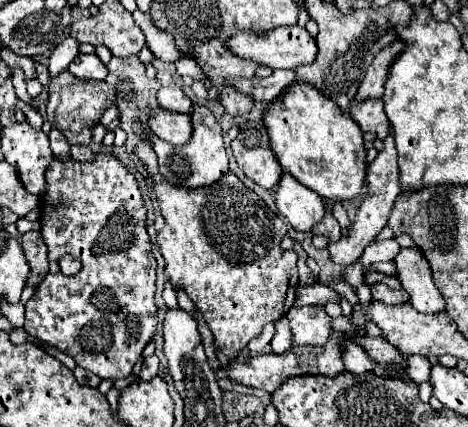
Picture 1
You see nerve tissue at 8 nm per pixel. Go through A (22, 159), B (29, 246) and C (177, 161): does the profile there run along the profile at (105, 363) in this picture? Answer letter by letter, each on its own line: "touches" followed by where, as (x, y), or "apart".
A: touches (46, 178)
B: touches (47, 258)
C: apart

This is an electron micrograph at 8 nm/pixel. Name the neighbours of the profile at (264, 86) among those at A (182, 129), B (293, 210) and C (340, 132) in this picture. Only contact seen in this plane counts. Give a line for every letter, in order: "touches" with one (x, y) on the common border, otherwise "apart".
A: apart
B: apart
C: touches (281, 93)

